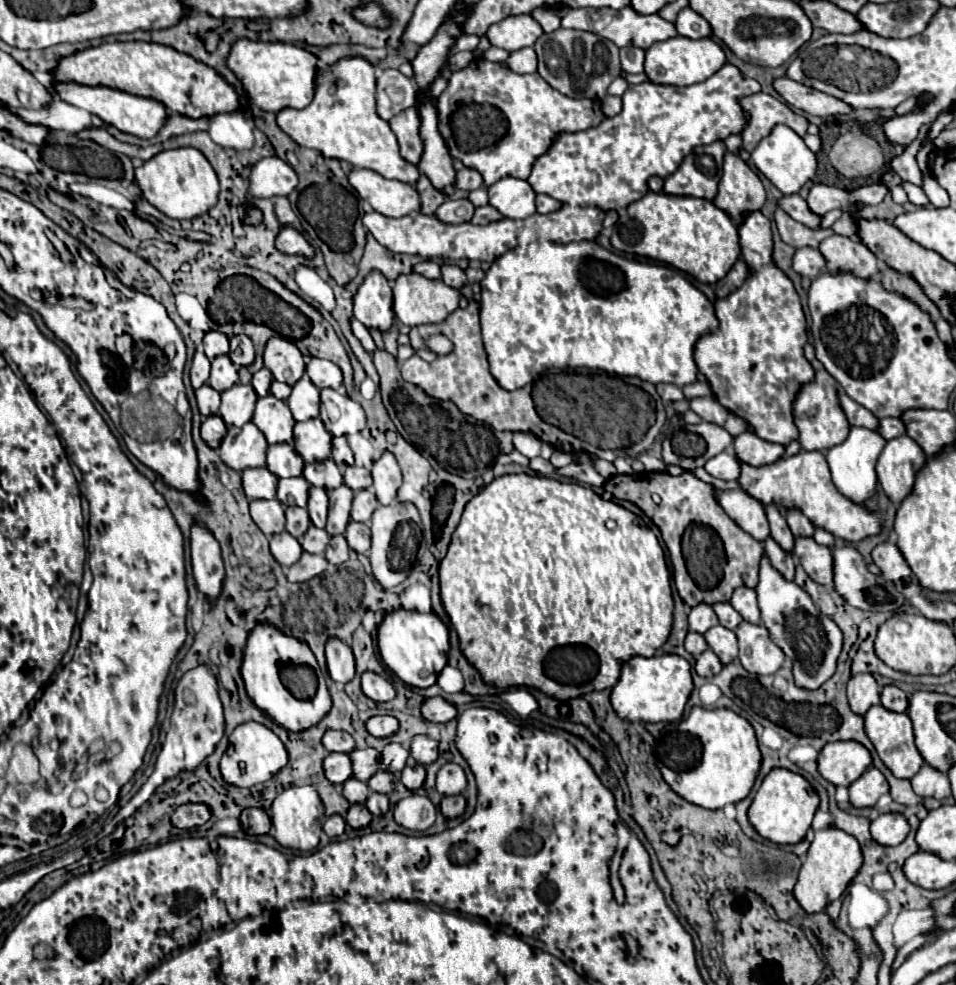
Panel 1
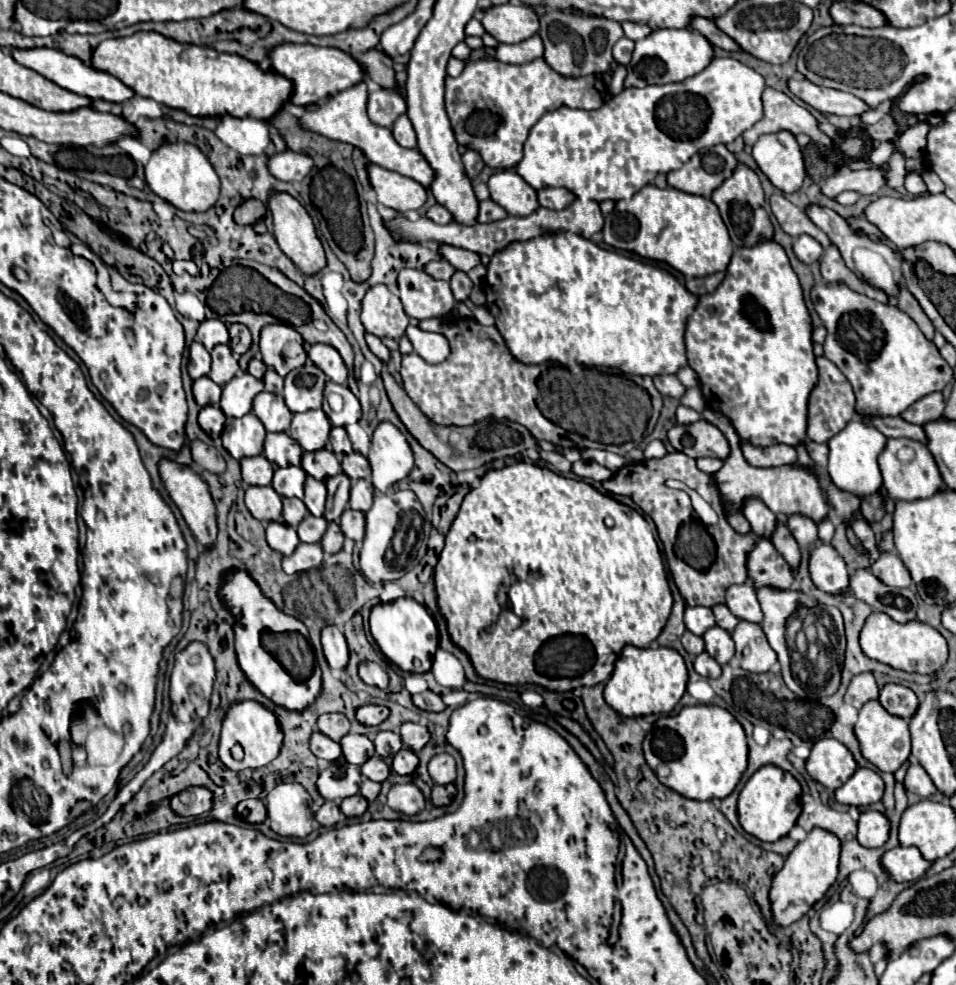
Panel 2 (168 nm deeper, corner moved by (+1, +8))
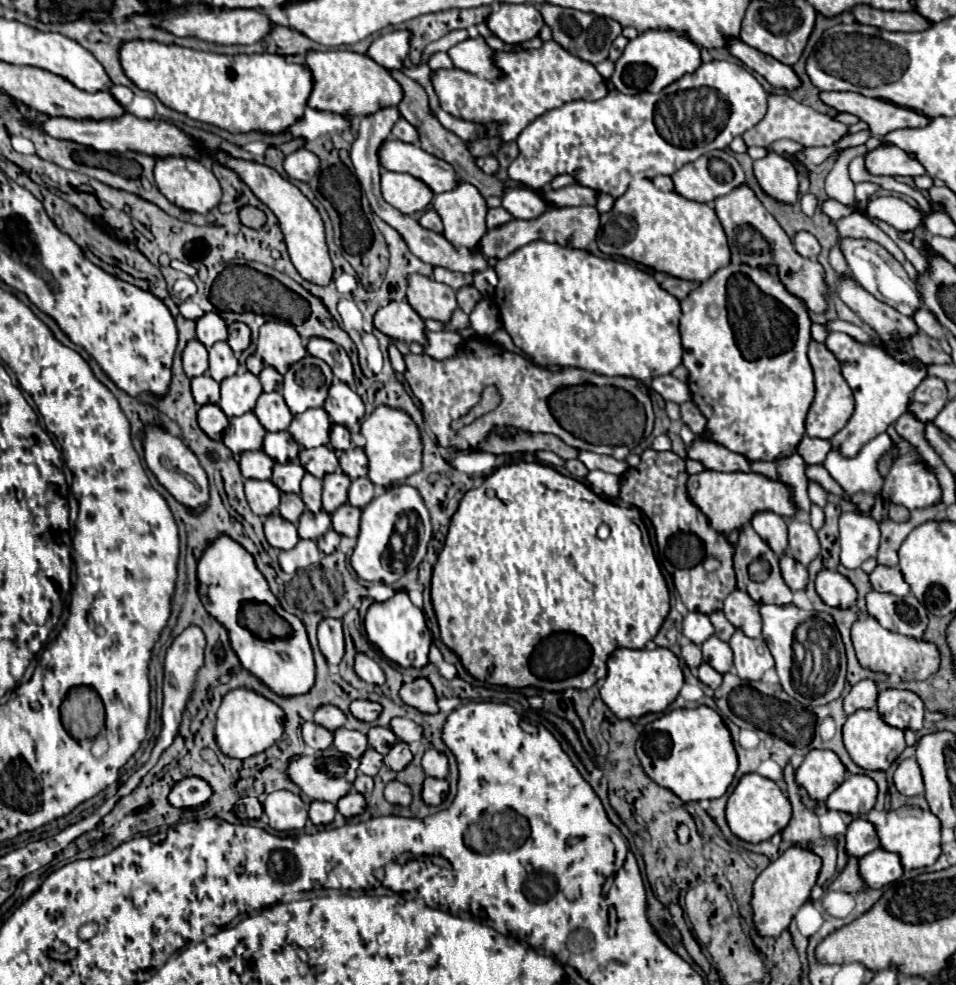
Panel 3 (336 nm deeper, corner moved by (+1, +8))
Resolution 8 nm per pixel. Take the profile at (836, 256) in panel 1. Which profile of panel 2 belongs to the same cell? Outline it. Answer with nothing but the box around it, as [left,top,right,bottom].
[820,243,888,303]

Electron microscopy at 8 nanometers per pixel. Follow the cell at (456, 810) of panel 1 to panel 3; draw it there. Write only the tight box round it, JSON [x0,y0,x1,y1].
[422,777,448,805]

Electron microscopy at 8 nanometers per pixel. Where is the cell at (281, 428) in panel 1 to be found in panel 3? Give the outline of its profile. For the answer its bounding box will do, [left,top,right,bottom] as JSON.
[254,391,292,431]

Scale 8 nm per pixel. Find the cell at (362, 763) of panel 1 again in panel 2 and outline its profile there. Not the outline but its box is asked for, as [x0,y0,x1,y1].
[340,735,374,765]

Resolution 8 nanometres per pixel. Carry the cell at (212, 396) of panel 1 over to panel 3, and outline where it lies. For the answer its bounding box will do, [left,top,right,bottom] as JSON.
[192,375,220,405]

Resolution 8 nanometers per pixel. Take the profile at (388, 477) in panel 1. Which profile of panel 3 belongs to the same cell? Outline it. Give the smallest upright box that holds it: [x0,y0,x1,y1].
[362,405,422,485]

